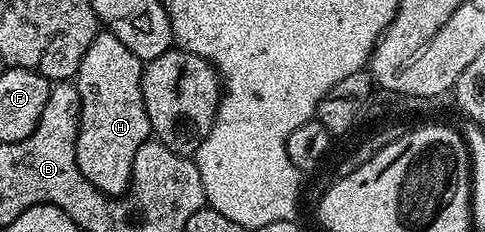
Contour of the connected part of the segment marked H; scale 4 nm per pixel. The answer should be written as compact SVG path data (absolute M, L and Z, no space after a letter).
M99 33L91 41L91 45L85 51L84 57L81 58L81 64L75 76L77 92L81 98L81 118L77 129L77 164L83 173L83 177L91 186L97 188L105 197L121 197L126 194L127 188L130 186L133 177L133 162L138 151L145 142L150 138L151 128L149 118L147 117L147 109L143 101L143 93L141 92L141 75L143 72L142 60L135 57L135 53L131 53L131 49L127 49L127 45L123 45L123 41L119 41L112 33Z

